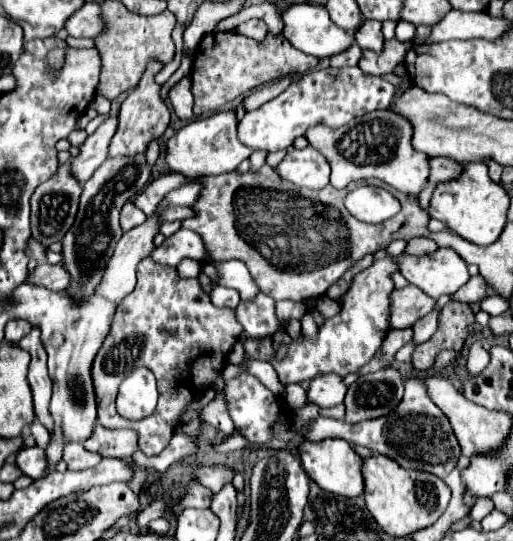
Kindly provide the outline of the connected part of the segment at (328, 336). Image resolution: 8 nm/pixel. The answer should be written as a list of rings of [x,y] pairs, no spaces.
[[[384,258],[374,262],[368,270],[360,272],[350,290],[342,296],[342,312],[334,318],[328,318],[326,324],[318,330],[316,340],[302,338],[302,342],[292,340],[288,344],[288,354],[284,360],[277,361],[274,355],[270,357],[270,364],[276,368],[280,382],[282,384],[292,384],[292,382],[308,382],[314,376],[320,374],[338,374],[346,376],[352,372],[358,372],[366,362],[372,360],[376,350],[382,346],[382,338],[386,334],[388,326],[388,308],[390,308],[390,292],[394,288],[392,274],[398,272],[398,262],[392,258]]]

